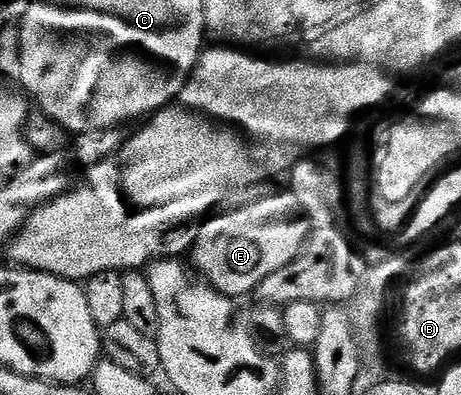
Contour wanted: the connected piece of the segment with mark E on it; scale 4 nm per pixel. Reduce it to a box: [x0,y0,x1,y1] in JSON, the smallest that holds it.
[191,193,311,296]

